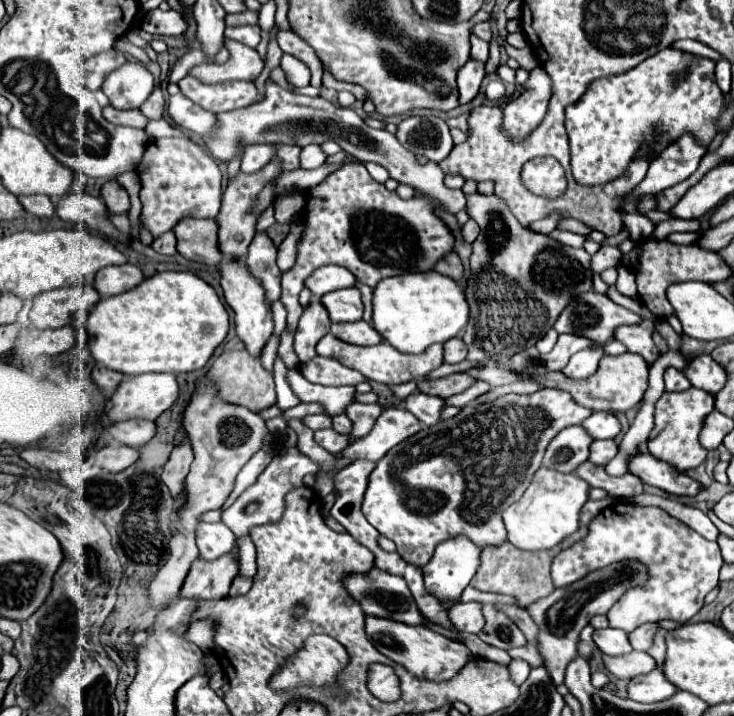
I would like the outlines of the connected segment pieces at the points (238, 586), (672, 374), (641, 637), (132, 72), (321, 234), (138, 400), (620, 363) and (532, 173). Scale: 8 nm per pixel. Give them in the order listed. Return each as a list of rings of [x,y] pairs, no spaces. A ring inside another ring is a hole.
[[[237,574],[237,576],[233,578],[233,584],[231,584],[231,590],[229,590],[229,594],[231,594],[231,596],[239,596],[239,594],[245,594],[245,592],[249,592],[249,588],[251,588],[251,582],[253,582],[253,578],[247,578],[247,576],[241,576],[241,574]]]
[[[667,368],[665,370],[665,390],[667,392],[679,392],[679,390],[687,390],[691,384],[685,378],[683,372],[679,372],[677,368]]]
[[[643,624],[639,626],[637,630],[633,630],[629,634],[629,640],[631,640],[631,646],[635,650],[649,650],[651,644],[653,644],[653,638],[655,638],[655,632],[659,630],[659,624]]]
[[[125,62],[103,80],[101,90],[109,98],[111,106],[119,110],[139,108],[147,96],[153,92],[153,76],[147,66],[137,66],[139,62]]]
[[[345,164],[335,174],[329,174],[319,186],[307,192],[305,204],[305,234],[299,244],[297,264],[283,274],[281,300],[287,308],[287,326],[295,328],[303,312],[299,292],[303,282],[319,268],[337,264],[349,268],[359,282],[375,288],[379,280],[405,274],[433,270],[435,262],[453,250],[449,228],[435,216],[433,202],[415,196],[401,200],[383,184],[375,182],[365,164]]]
[[[141,374],[125,376],[111,396],[109,420],[151,418],[157,420],[179,398],[175,374]]]
[[[625,352],[621,356],[603,356],[603,360],[599,362],[597,372],[591,378],[583,378],[583,380],[571,380],[561,372],[553,372],[553,374],[543,374],[537,376],[535,380],[543,382],[547,388],[559,388],[559,390],[567,390],[573,394],[573,398],[591,408],[591,410],[605,410],[605,412],[627,412],[631,408],[635,408],[647,386],[649,386],[649,364],[639,356],[639,354],[631,354]]]
[[[533,158],[523,166],[523,182],[525,186],[545,198],[559,198],[565,188],[565,172],[563,166],[555,158]]]

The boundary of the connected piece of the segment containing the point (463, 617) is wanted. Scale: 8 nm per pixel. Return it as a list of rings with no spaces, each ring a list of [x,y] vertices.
[[[459,602],[449,610],[451,624],[467,634],[479,634],[485,626],[485,618],[479,602]]]

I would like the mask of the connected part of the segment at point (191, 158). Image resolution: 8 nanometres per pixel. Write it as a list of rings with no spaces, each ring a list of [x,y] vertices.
[[[187,138],[153,140],[137,168],[141,178],[141,220],[159,236],[171,230],[183,218],[217,218],[221,210],[221,170],[217,162],[195,142]]]

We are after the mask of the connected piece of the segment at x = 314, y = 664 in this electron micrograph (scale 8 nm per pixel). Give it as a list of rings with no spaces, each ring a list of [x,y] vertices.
[[[309,636],[305,640],[305,646],[293,658],[289,658],[285,666],[271,678],[271,686],[275,690],[287,690],[293,686],[331,686],[331,682],[335,682],[335,676],[343,670],[343,666],[347,666],[347,658],[347,650],[331,636]]]

